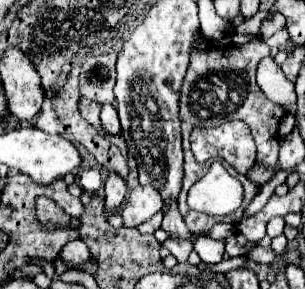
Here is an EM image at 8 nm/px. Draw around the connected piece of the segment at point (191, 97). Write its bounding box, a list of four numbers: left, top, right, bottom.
[179,32,283,212]

